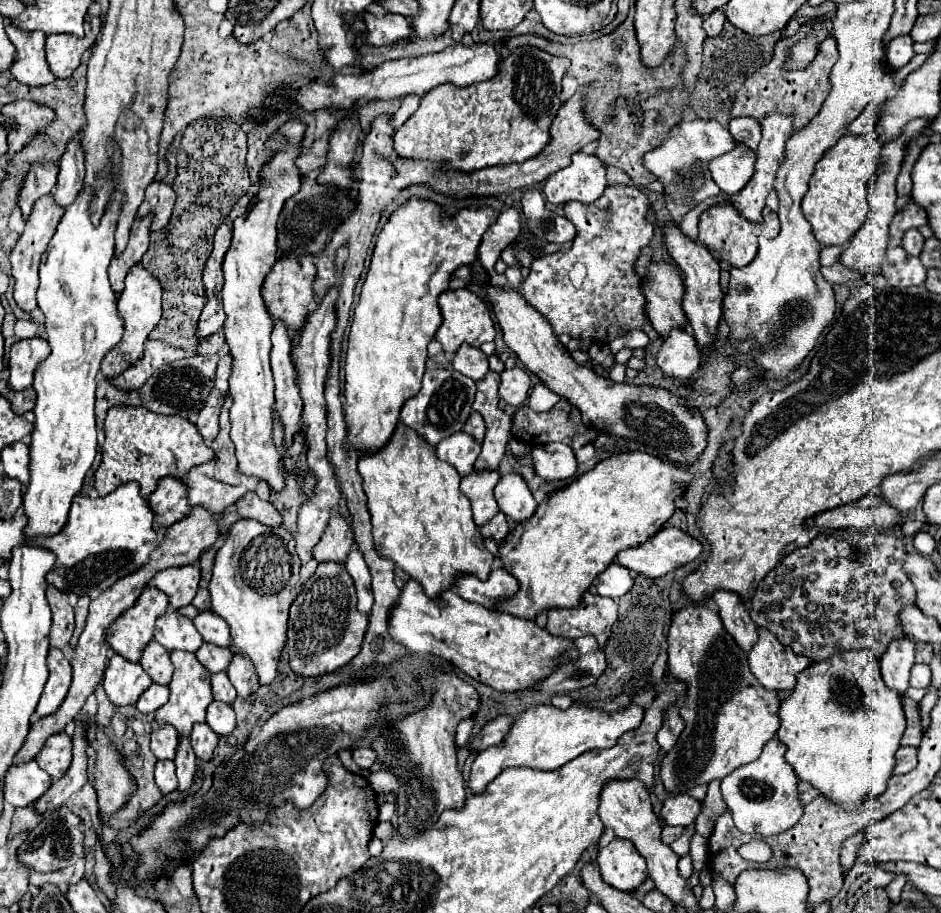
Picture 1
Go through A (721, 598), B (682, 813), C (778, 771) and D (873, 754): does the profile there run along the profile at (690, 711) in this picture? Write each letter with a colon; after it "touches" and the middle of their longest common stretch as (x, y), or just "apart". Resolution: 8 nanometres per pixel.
A: touches (729, 633)
B: touches (677, 793)
C: touches (751, 761)
D: touches (779, 718)

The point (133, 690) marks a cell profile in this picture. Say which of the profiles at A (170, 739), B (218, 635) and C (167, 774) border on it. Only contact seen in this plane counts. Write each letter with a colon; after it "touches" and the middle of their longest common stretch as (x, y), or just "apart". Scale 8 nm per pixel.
A: apart
B: apart
C: apart

